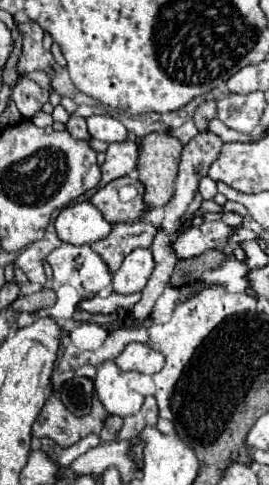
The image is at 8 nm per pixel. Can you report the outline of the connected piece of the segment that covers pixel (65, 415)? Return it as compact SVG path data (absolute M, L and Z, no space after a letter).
M51 395L33 425L33 435L51 437L57 445L69 447L89 433L99 435L105 417L107 411L101 407L97 397L93 397L93 411L89 415L75 417L73 413L65 411L65 405L59 401L57 395Z

